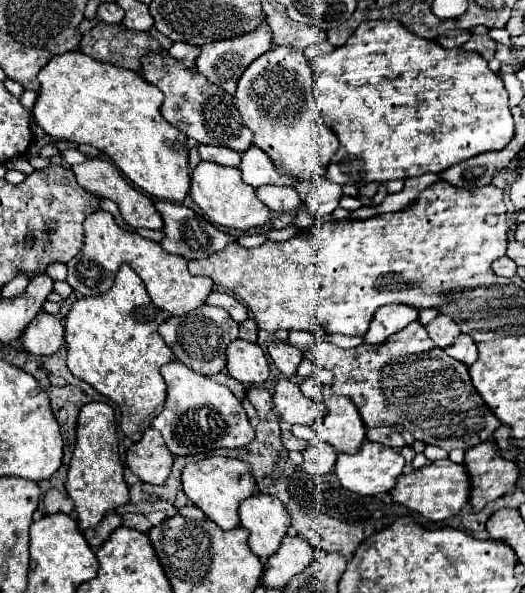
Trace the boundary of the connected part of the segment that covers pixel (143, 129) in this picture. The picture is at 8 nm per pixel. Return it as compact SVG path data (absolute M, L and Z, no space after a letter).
M79 50L53 56L39 72L39 82L41 88L33 106L33 118L51 138L89 144L107 154L115 166L149 196L157 200L183 202L183 198L189 194L189 150L185 146L187 138L161 116L159 108L163 102L163 92L157 86L147 84L141 74L135 74L133 70L121 70L113 64L93 60Z

